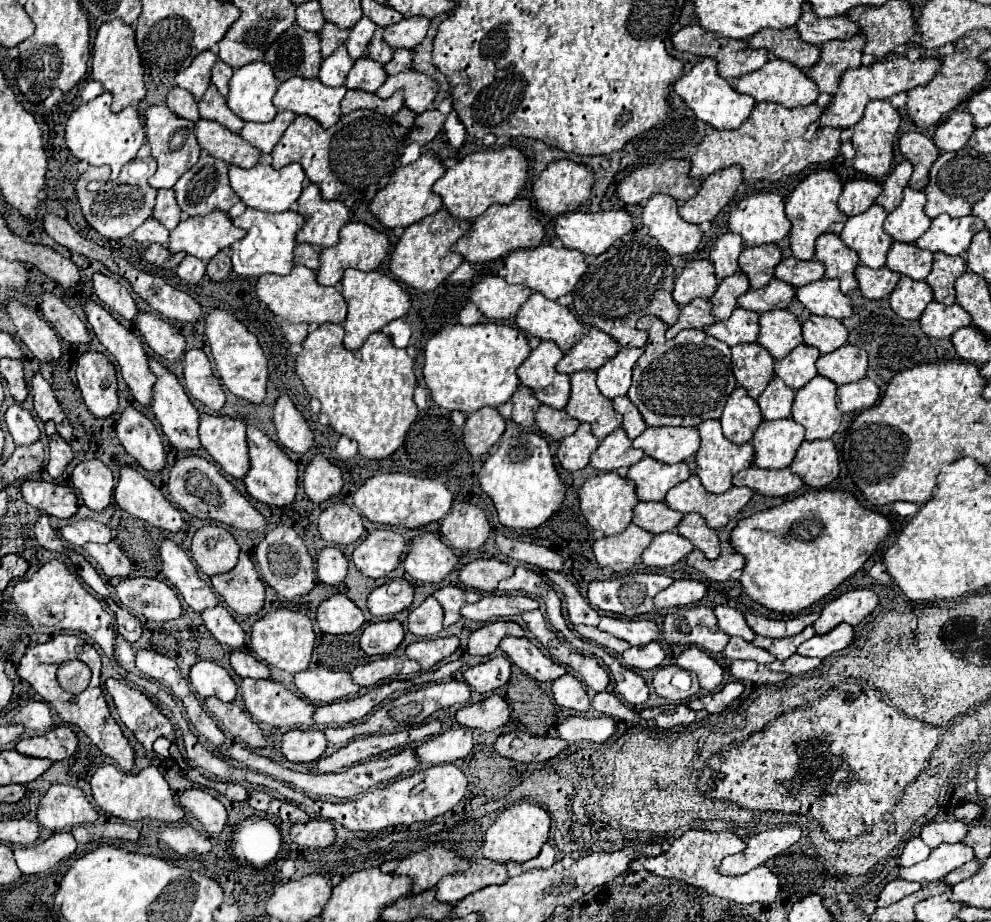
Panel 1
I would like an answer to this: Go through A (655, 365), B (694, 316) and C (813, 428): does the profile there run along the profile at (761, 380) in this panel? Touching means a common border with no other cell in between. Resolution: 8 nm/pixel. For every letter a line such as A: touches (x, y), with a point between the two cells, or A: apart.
A: touches (731, 367)
B: apart
C: apart

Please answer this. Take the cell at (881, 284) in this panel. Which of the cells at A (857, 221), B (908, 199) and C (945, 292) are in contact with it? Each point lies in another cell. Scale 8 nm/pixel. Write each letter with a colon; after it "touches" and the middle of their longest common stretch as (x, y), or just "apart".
A: touches (871, 267)
B: apart
C: apart

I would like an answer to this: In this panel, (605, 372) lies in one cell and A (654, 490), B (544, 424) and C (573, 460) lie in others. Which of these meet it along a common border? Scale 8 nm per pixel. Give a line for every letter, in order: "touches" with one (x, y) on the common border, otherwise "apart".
A: apart
B: apart
C: apart

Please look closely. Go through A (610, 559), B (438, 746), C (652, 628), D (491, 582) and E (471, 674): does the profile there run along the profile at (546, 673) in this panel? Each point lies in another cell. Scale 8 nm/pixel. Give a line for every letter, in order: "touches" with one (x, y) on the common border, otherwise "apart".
A: apart
B: apart
C: apart
D: apart
E: touches (509, 661)

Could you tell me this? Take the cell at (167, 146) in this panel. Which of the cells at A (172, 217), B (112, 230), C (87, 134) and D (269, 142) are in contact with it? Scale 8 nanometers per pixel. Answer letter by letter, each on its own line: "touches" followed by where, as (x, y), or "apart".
A: touches (165, 188)
B: touches (153, 174)
C: touches (143, 127)
D: apart

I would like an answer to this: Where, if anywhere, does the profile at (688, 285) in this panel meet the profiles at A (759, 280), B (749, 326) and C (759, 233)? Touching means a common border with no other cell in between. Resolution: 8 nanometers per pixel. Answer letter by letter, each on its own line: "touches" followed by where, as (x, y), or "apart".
A: apart
B: apart
C: apart

